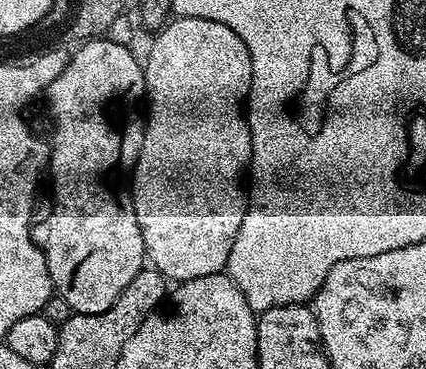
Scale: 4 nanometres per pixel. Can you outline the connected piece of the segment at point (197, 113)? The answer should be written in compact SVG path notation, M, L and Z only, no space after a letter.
M178 16L170 19L153 36L153 45L149 56L144 57L145 70L145 94L144 99L149 102L149 114L143 120L141 141L137 149L136 164L131 173L131 191L133 194L133 209L137 224L141 227L143 242L145 243L145 255L152 267L159 269L166 281L180 282L191 278L203 278L207 274L215 274L222 271L231 254L231 246L235 242L235 234L239 234L239 226L243 226L243 218L247 207L247 196L237 183L241 180L241 171L250 167L253 159L253 147L251 146L251 130L247 119L247 97L251 86L251 54L247 54L247 46L223 22L215 22L207 18L195 18L194 16Z

